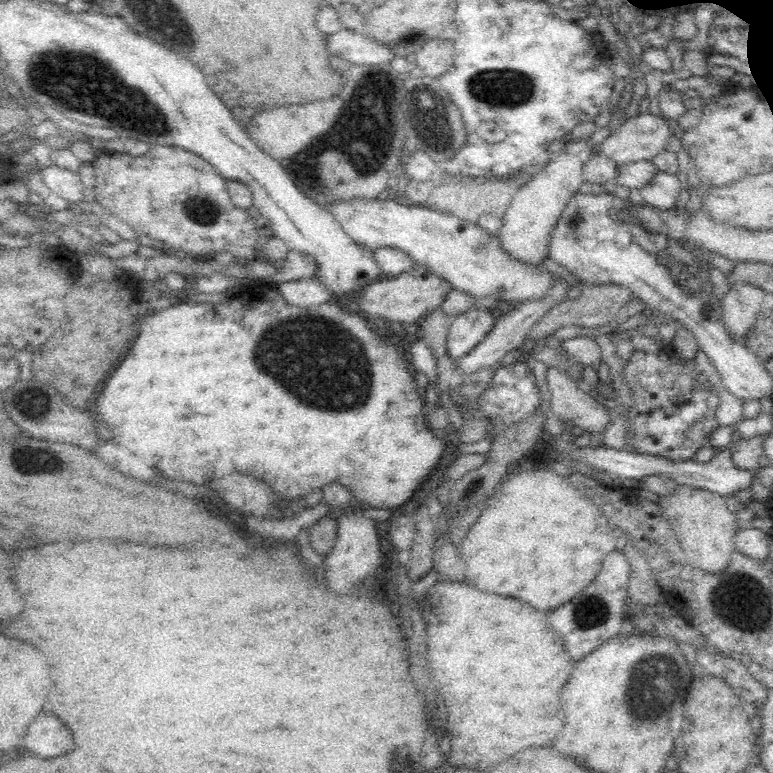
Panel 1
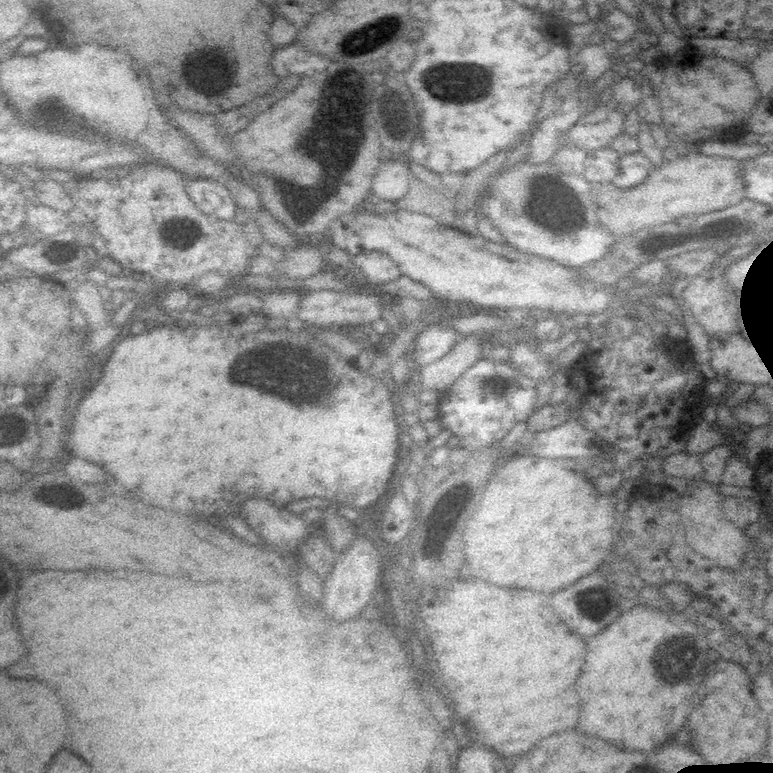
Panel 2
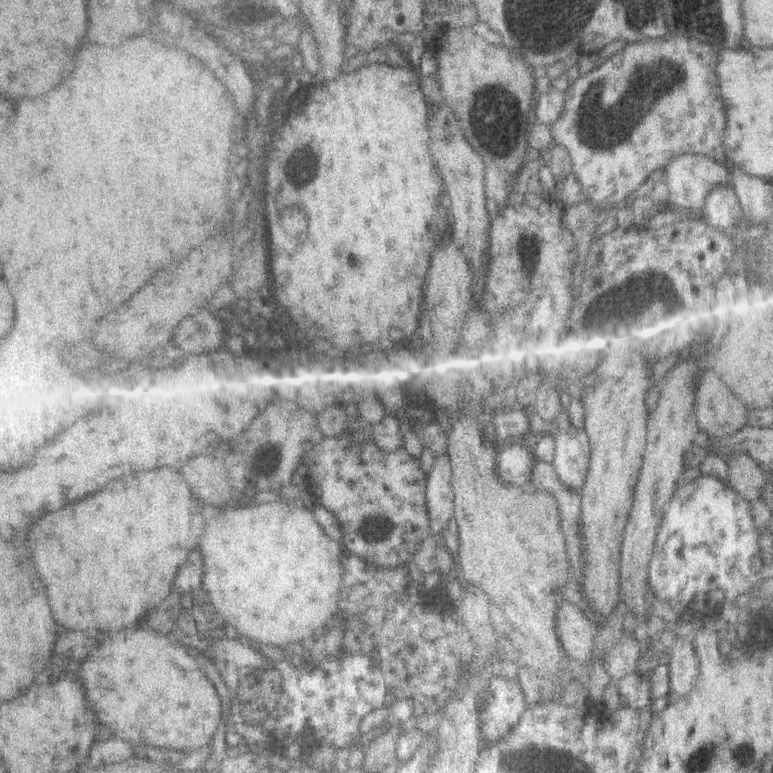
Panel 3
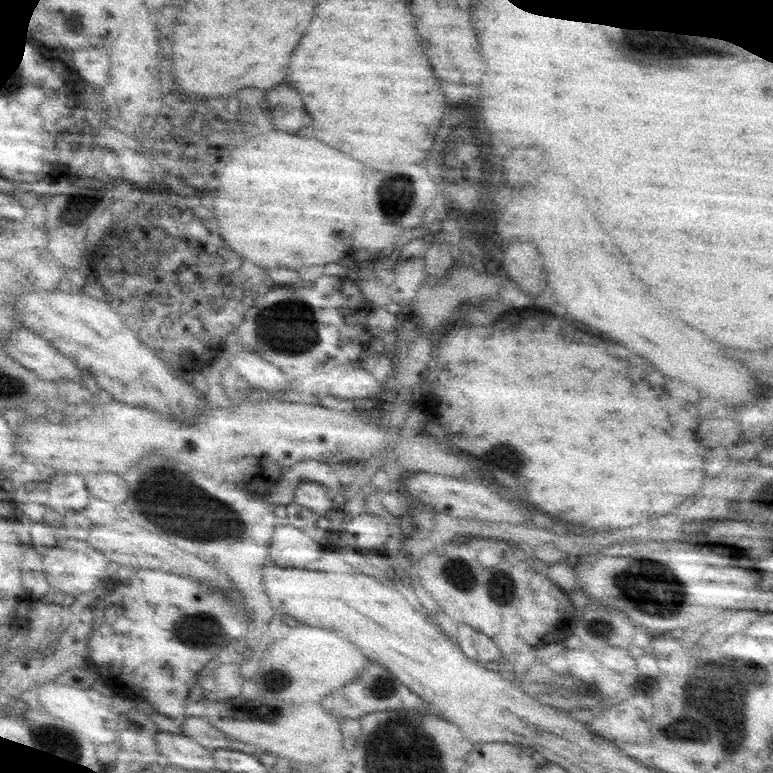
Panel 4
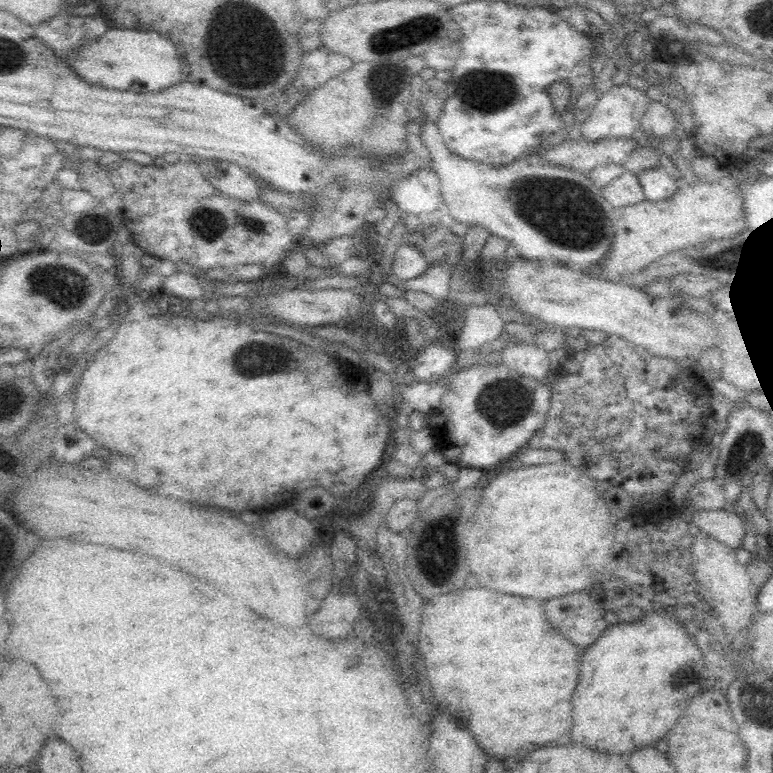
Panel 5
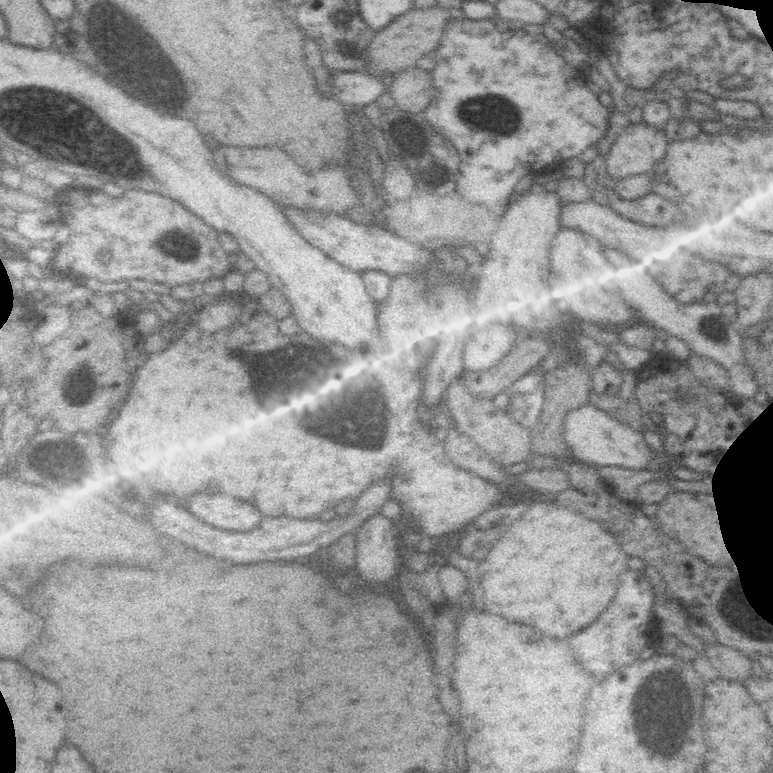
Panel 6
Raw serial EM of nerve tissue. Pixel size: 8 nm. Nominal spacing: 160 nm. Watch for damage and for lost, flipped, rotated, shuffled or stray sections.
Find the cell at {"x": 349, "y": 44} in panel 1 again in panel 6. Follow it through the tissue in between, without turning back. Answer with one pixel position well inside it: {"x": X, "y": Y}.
{"x": 357, "y": 89}

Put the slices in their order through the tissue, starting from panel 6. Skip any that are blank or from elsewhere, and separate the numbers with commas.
6, 1, 2, 5, 4, 3

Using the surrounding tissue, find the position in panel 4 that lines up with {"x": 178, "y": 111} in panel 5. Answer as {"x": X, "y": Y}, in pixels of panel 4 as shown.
{"x": 490, "y": 716}

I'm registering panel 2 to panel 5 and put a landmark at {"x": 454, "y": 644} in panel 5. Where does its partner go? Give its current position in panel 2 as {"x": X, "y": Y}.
{"x": 461, "y": 640}

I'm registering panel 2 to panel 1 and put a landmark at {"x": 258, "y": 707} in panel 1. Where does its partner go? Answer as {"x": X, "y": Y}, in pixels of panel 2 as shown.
{"x": 271, "y": 718}

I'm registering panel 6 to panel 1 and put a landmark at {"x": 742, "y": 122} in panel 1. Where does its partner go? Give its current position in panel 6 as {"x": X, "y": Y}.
{"x": 724, "y": 140}

